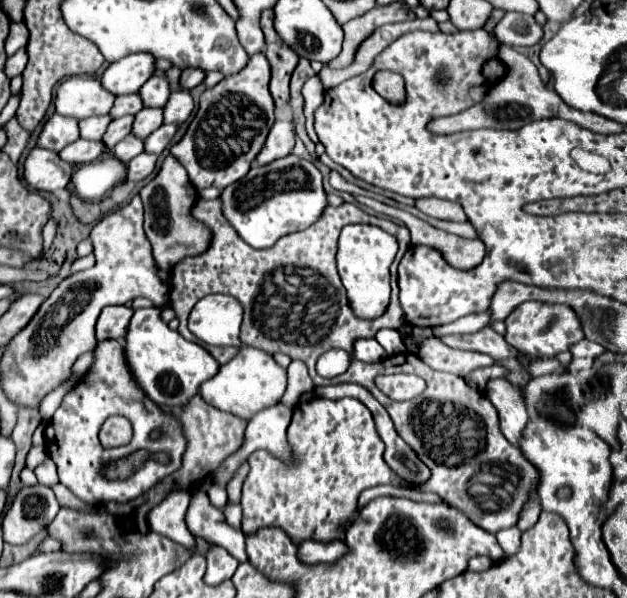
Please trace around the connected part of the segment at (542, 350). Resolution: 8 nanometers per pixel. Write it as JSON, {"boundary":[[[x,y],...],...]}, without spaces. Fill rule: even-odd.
{"boundary":[[[525,302],[513,310],[513,314],[505,320],[505,326],[507,326],[505,340],[511,346],[539,358],[555,358],[559,352],[565,352],[575,342],[583,340],[583,330],[577,314],[569,306],[561,306],[561,304]]]}

